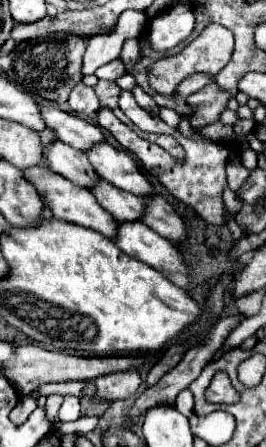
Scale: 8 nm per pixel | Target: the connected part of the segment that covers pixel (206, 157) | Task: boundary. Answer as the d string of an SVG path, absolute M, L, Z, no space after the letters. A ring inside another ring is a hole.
M101 110L99 116L97 116L97 122L105 130L109 130L125 150L133 152L137 156L137 160L143 164L145 172L151 174L153 178L157 178L167 188L167 192L171 196L175 196L177 200L181 200L187 206L193 206L199 212L199 216L205 218L207 222L223 224L225 206L223 206L223 200L221 200L221 192L223 192L223 184L227 180L225 164L231 156L231 150L225 144L205 142L205 140L187 142L185 136L177 136L177 140L181 142L181 146L185 150L185 160L173 160L173 156L169 156L169 152L165 152L161 146L139 138L129 126L125 126L121 120L117 120L111 110Z

